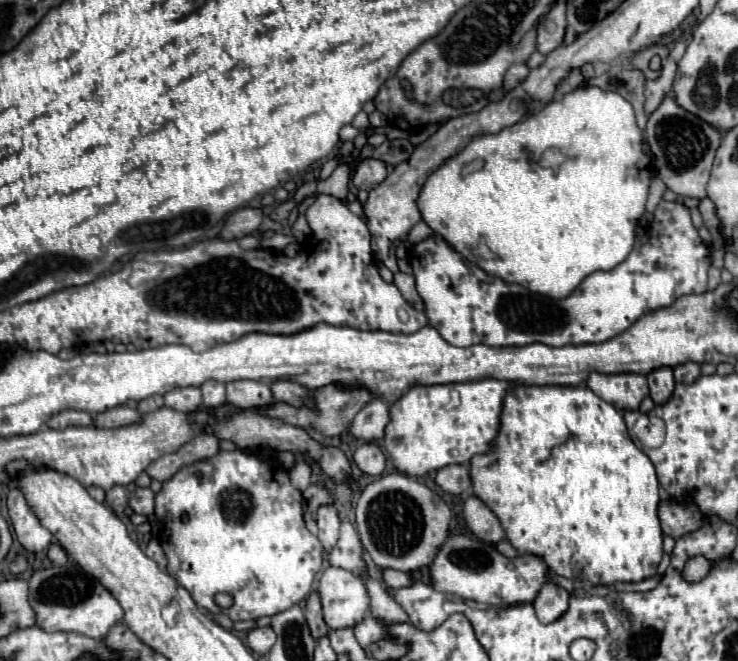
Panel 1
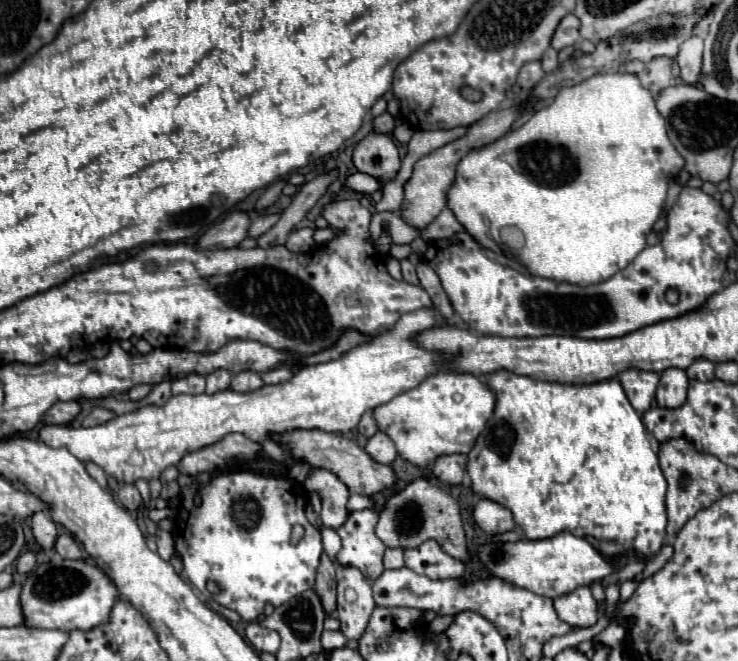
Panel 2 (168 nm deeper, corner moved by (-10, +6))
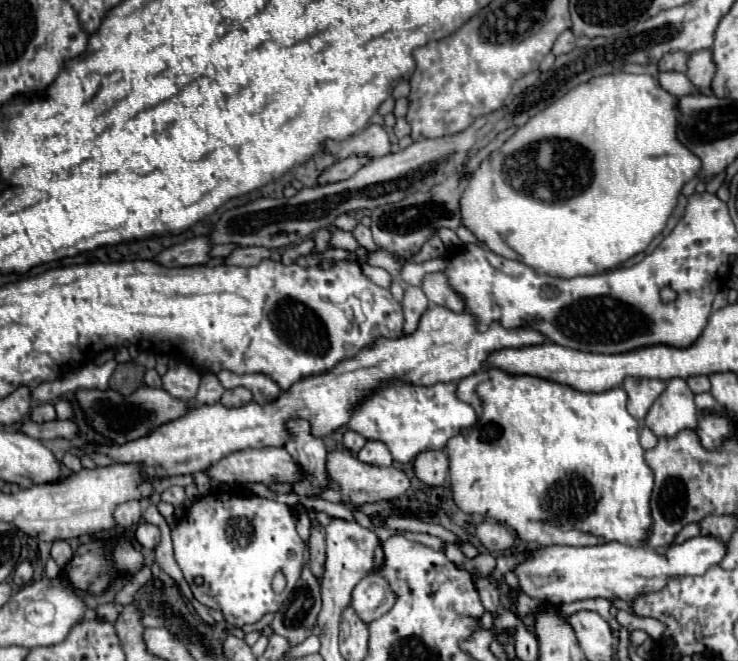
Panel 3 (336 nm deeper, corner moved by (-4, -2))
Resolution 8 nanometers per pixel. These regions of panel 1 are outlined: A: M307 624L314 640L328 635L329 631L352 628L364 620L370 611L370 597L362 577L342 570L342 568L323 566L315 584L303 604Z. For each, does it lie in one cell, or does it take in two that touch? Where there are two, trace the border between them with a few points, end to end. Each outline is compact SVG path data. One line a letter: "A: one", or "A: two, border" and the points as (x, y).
A: two, border (315, 590), (321, 602), (324, 624), (329, 630)

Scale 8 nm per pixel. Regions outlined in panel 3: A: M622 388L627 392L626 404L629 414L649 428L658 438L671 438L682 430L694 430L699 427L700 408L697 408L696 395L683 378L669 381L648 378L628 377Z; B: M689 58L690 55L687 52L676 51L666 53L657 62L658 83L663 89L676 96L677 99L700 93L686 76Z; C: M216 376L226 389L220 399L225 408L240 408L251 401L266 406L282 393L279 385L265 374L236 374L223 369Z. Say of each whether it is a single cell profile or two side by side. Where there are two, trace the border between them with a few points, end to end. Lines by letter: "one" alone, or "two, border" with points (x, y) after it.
A: two, border (666, 381), (666, 388), (654, 400), (646, 412), (642, 423)
B: two, border (658, 71), (680, 71), (685, 73)
C: two, border (226, 389), (243, 386), (250, 392), (253, 400)

